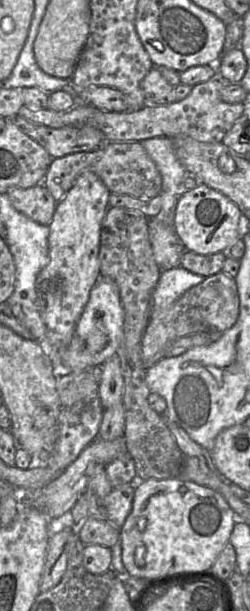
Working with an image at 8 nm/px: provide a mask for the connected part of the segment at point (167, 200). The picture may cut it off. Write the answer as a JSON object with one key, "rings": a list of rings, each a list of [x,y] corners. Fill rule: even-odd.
{"rings":[[[154,137],[142,140],[140,144],[155,163],[162,179],[159,193],[162,198],[162,209],[155,218],[173,226],[174,213],[182,193],[186,171],[175,154],[171,138]]]}

